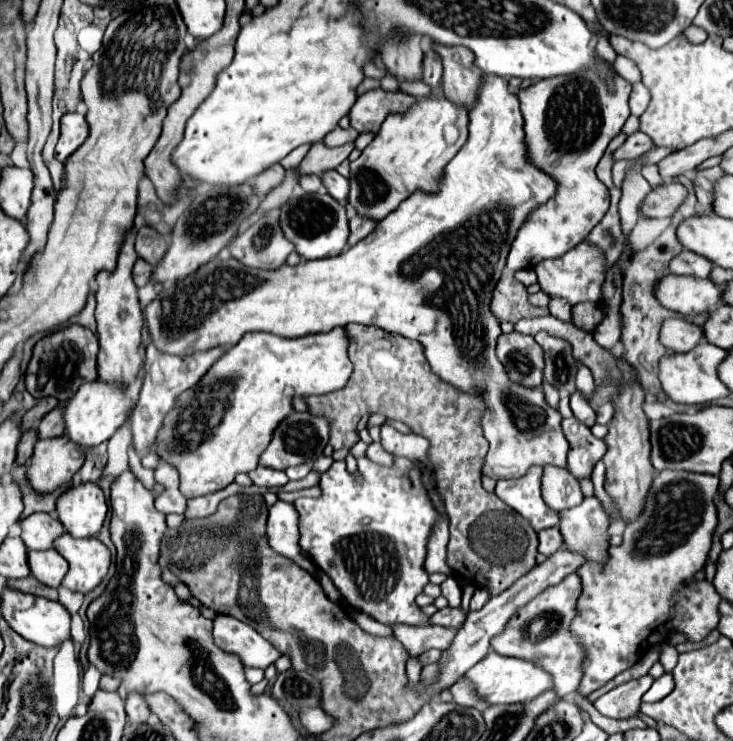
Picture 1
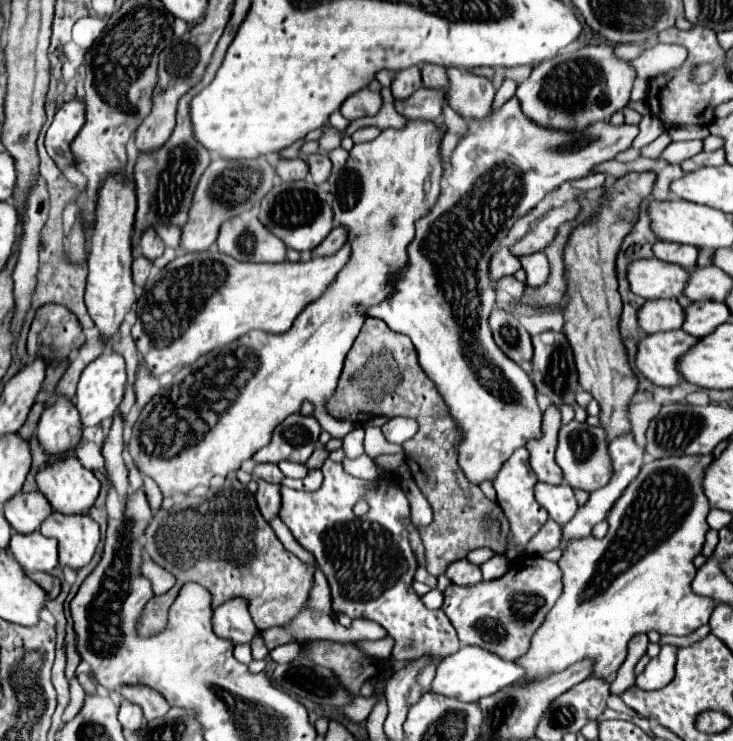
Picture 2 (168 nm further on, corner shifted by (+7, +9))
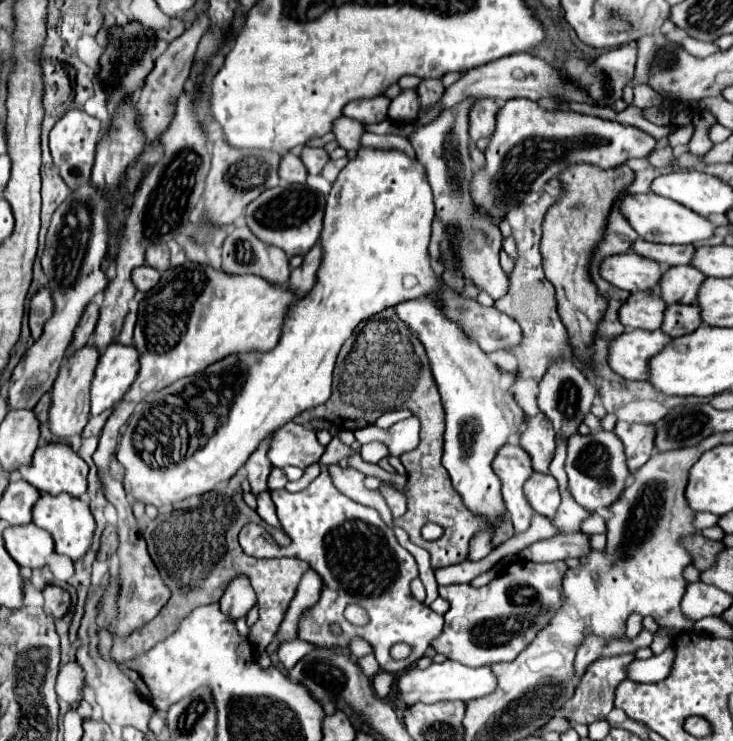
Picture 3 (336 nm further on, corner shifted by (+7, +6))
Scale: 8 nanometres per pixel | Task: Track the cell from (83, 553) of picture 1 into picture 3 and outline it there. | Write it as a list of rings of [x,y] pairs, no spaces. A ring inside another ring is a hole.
[[[42,493],[42,497],[38,497],[38,501],[32,509],[32,521],[52,535],[56,553],[66,555],[72,561],[80,559],[88,551],[88,547],[92,543],[94,529],[96,529],[96,521],[90,513],[88,505],[78,497],[68,497],[66,493],[62,493],[60,497],[48,497]]]

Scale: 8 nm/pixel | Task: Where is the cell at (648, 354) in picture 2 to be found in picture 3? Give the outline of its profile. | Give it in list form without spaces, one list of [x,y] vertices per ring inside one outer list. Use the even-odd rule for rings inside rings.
[[[634,329],[628,331],[608,345],[608,365],[614,373],[618,373],[624,379],[636,379],[644,381],[648,375],[648,361],[662,351],[662,347],[672,341],[668,335],[658,331],[644,331]]]

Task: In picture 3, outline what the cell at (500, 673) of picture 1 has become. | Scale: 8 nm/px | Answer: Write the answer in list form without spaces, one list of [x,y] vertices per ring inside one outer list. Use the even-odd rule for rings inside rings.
[[[446,659],[444,663],[432,663],[428,669],[418,669],[410,667],[396,679],[396,689],[398,689],[398,699],[406,705],[414,703],[438,703],[438,701],[470,701],[484,697],[496,689],[496,677],[490,667],[468,667],[458,661]]]

